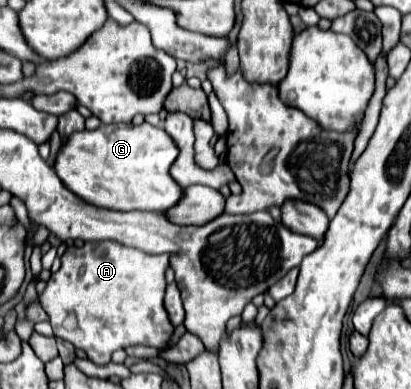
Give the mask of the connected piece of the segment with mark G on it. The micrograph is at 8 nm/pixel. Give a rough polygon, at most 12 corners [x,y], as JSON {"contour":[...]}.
{"contour":[[150,123],[72,133],[54,163],[80,199],[166,211],[178,149]]}

